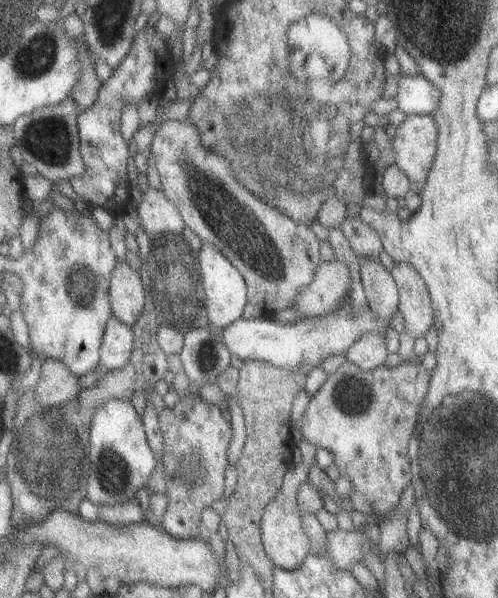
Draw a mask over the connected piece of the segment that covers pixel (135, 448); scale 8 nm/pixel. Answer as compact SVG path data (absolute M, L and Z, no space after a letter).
M111 399L93 412L88 428L87 456L89 465L88 479L86 480L86 498L95 506L97 514L99 507L110 507L115 503L124 503L133 498L133 494L139 488L143 488L149 480L150 474L154 471L156 460L147 444L141 418L129 400Z

